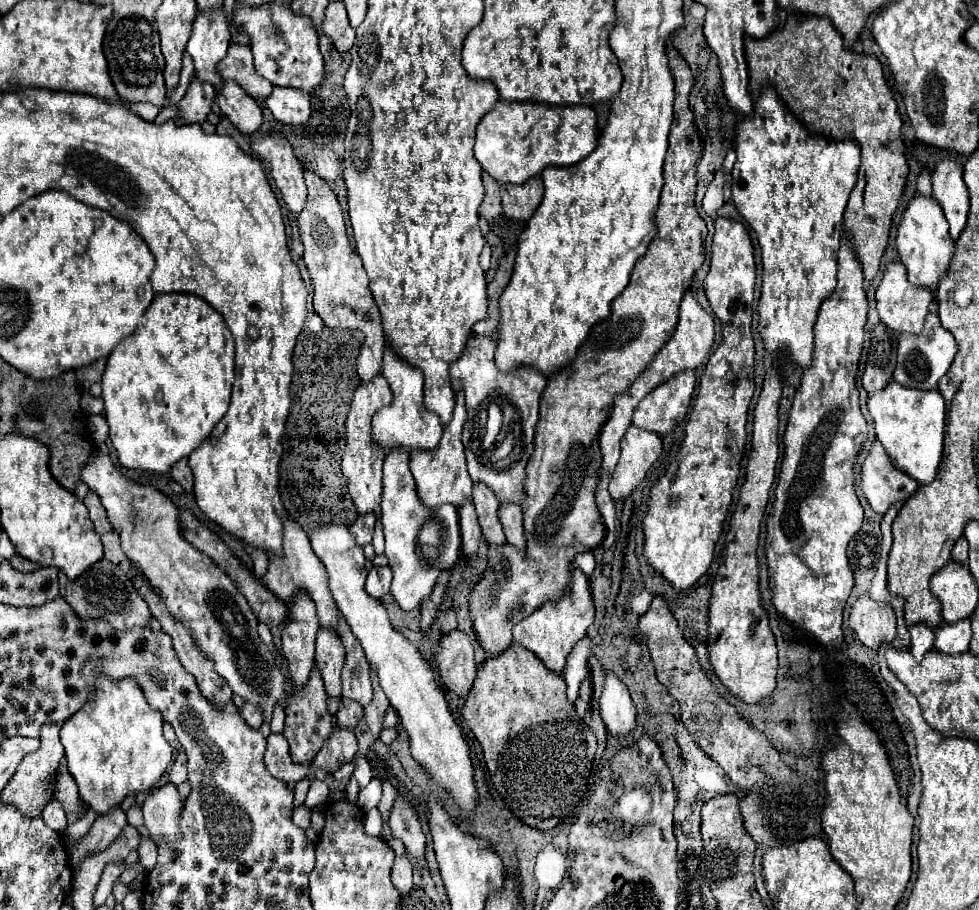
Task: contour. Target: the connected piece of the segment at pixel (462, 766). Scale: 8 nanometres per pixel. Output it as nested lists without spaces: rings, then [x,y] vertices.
[[[344,524],[320,526],[310,534],[310,542],[314,554],[326,566],[328,588],[338,610],[348,620],[354,636],[360,640],[368,662],[378,670],[380,686],[410,736],[414,760],[422,764],[424,770],[452,794],[452,798],[456,798],[466,814],[470,814],[476,804],[476,786],[472,780],[474,770],[468,756],[468,744],[450,714],[444,692],[436,684],[434,672],[430,670],[428,662],[422,658],[414,644],[410,644],[400,632],[390,626],[384,606],[364,590],[366,568],[362,548],[356,546],[356,540],[352,540],[352,534]]]

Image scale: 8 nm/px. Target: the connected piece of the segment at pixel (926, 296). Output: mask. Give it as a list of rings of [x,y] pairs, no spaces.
[[[890,262],[886,266],[886,272],[882,276],[882,282],[876,290],[876,308],[880,314],[880,320],[896,330],[896,332],[910,332],[910,334],[920,334],[924,326],[924,318],[928,314],[928,306],[932,302],[932,292],[928,288],[918,288],[908,282],[906,278],[906,268],[900,262]]]

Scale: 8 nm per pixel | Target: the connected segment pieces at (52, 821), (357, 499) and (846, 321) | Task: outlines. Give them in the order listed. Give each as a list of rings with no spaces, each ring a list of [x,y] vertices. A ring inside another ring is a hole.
[[[52,798],[52,800],[46,804],[46,808],[42,810],[42,818],[44,818],[44,822],[48,824],[48,828],[52,828],[52,830],[56,830],[56,832],[62,832],[62,830],[68,826],[68,816],[66,816],[62,804],[60,804],[56,798]]]
[[[378,374],[370,382],[360,382],[360,386],[354,390],[354,400],[350,404],[350,412],[346,418],[346,450],[344,450],[344,458],[342,458],[342,476],[348,482],[348,492],[354,500],[358,514],[372,512],[380,504],[382,460],[384,458],[380,454],[380,446],[372,438],[370,420],[378,408],[382,408],[390,402],[392,402],[392,392],[390,392],[390,386],[382,374]]]
[[[842,238],[838,252],[838,286],[834,294],[824,300],[818,322],[814,326],[814,354],[812,366],[802,374],[800,390],[794,398],[788,426],[784,432],[784,456],[778,474],[776,500],[766,520],[766,544],[764,554],[768,560],[768,578],[772,590],[772,604],[784,620],[792,626],[814,636],[828,652],[844,650],[842,634],[842,610],[854,586],[854,574],[850,570],[846,548],[852,536],[860,530],[864,522],[864,508],[854,492],[854,472],[852,466],[866,440],[866,420],[858,404],[858,358],[864,344],[868,302],[864,294],[862,268],[852,252],[852,246]]]

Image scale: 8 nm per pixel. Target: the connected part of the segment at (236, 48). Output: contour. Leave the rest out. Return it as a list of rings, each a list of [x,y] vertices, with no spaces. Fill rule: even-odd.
[[[230,44],[226,58],[218,64],[218,72],[222,78],[236,80],[256,100],[266,100],[274,88],[270,82],[256,74],[252,52],[248,46],[242,44]]]

